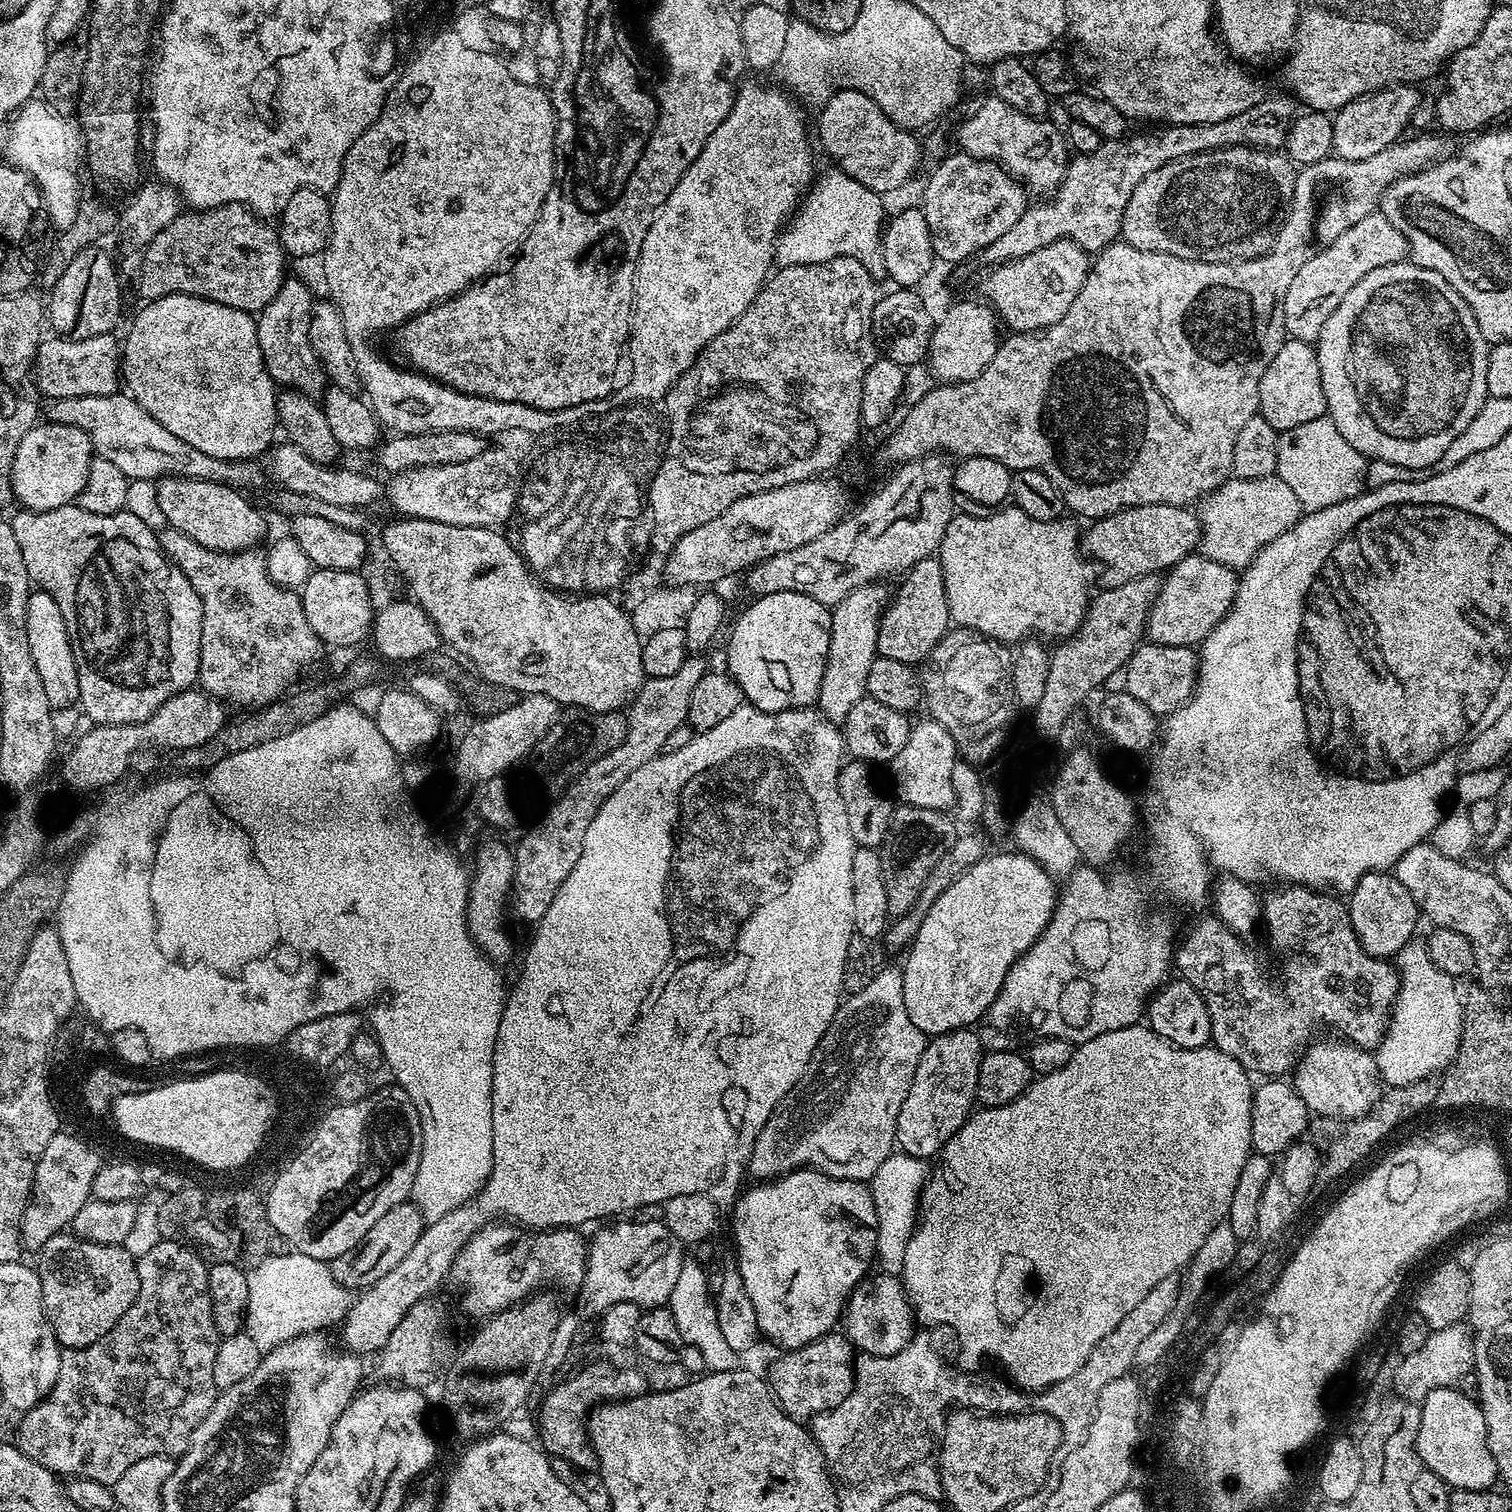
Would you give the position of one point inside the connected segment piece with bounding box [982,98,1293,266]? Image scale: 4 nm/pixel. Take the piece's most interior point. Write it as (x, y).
(1087, 206)

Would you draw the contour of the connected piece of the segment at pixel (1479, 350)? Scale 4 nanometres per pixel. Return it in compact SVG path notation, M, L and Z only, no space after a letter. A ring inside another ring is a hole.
M1405 262L1370 270L1326 318L1314 347L1326 394L1326 414L1338 426L1338 434L1365 458L1373 456L1400 468L1431 469L1489 399L1486 362L1490 345L1478 330L1470 306L1442 274L1418 264Z

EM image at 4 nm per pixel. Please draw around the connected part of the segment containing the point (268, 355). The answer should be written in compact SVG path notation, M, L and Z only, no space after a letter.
M288 278L278 290L278 294L270 298L270 306L266 306L255 317L255 322L258 346L262 350L264 365L277 385L306 396L320 398L329 387L329 382L322 362L318 362L310 346L313 303L314 295L312 296L311 290L302 281Z

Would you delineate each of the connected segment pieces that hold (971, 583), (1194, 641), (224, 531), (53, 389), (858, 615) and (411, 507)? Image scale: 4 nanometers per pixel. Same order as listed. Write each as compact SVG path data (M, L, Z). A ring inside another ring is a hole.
M1005 506L989 516L953 515L938 549L951 623L973 628L988 639L1001 642L1020 642L1033 634L1040 638L1071 636L1084 618L1090 591L1088 568L1078 547L1078 532L1064 523L1035 520L1015 506Z
M1199 554L1182 558L1168 569L1159 594L1152 600L1144 624L1147 639L1154 644L1183 648L1199 645L1220 619L1232 611L1237 583L1237 573L1224 564Z
M165 476L156 484L158 503L165 515L169 528L177 528L182 534L194 538L202 546L215 552L242 552L257 547L256 543L264 536L264 516L247 500L241 489L230 484L219 484L202 478L185 476Z
M98 334L94 338L70 340L62 336L53 335L52 340L41 339L40 348L36 351L34 375L36 387L40 389L41 397L49 401L58 398L78 398L79 396L115 396L122 384L122 348L115 340L115 335Z
M873 582L855 588L841 604L831 609L830 650L822 674L818 708L825 718L833 722L844 721L854 702L866 695L866 676L878 655L876 639L880 629L880 613L882 606L887 605L890 599L890 592L882 585L883 583Z
M485 447L478 458L470 458L470 462L457 462L455 466L422 466L407 468L395 473L392 480L386 484L386 500L397 508L399 515L414 520L433 520L446 522L454 526L470 526L471 528L504 528L505 516L508 510L515 510L516 497L522 483L522 468L516 465L516 460L508 452L500 448Z

